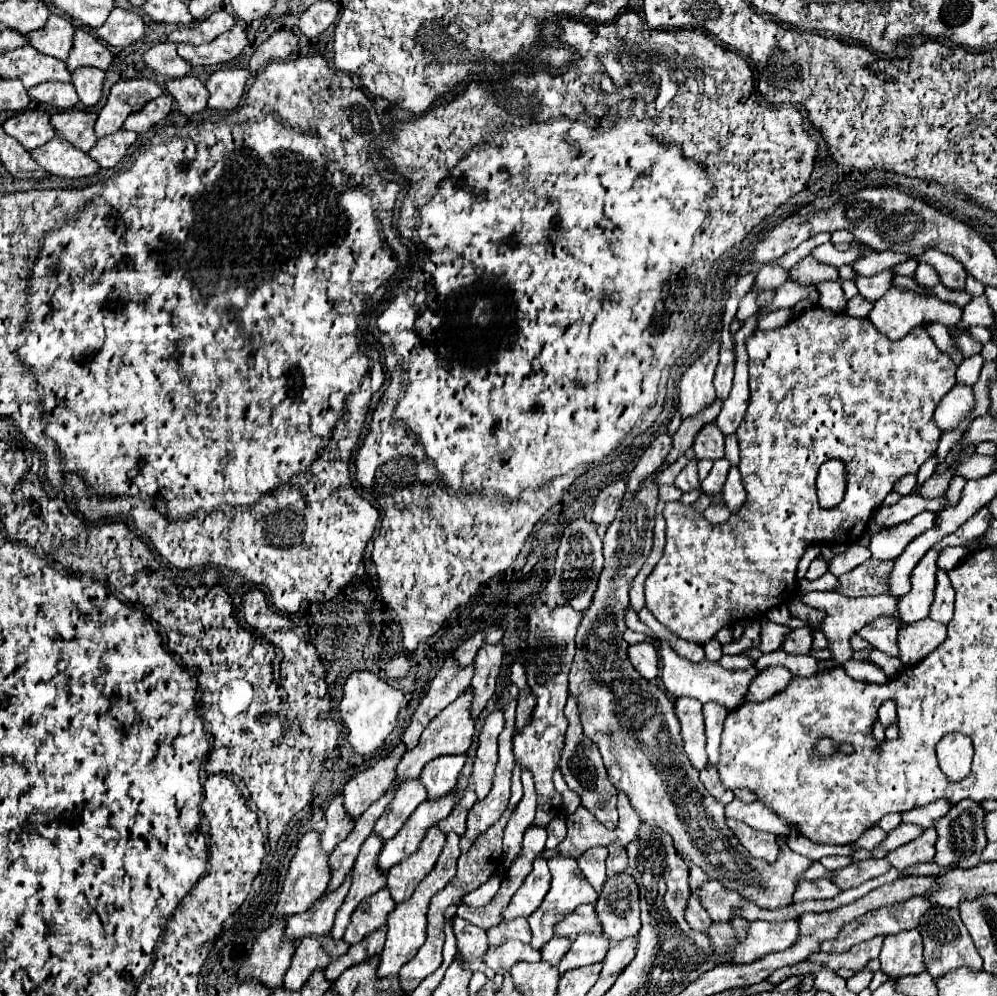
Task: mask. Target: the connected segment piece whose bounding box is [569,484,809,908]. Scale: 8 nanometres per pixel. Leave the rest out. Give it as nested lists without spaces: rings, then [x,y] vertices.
[[[647,484],[643,490],[639,490],[639,494],[635,494],[633,502],[627,502],[625,510],[619,510],[615,520],[607,528],[607,534],[603,538],[605,566],[599,578],[599,588],[577,632],[577,654],[571,666],[571,674],[569,674],[569,694],[573,694],[577,700],[583,732],[591,742],[597,744],[613,786],[629,798],[641,822],[653,830],[661,830],[669,834],[673,838],[673,846],[677,854],[683,860],[691,860],[709,876],[709,880],[719,880],[723,888],[737,892],[741,898],[757,904],[759,908],[789,906],[793,902],[791,896],[793,896],[793,886],[797,882],[797,864],[787,864],[787,862],[809,860],[809,858],[791,852],[785,846],[785,836],[779,836],[783,854],[779,854],[779,862],[771,866],[767,866],[767,862],[763,860],[751,858],[751,854],[743,850],[743,846],[739,844],[739,840],[735,838],[735,834],[725,822],[727,820],[725,806],[715,802],[715,798],[705,790],[703,782],[699,780],[699,772],[693,768],[691,760],[687,758],[683,750],[679,718],[675,716],[673,702],[667,698],[667,694],[657,684],[653,690],[653,684],[645,680],[639,672],[635,672],[627,658],[627,642],[623,640],[623,630],[625,630],[623,612],[629,606],[629,596],[627,596],[629,582],[639,572],[643,562],[647,560],[651,544],[653,544],[653,526],[655,526],[653,518],[655,518],[655,506],[659,502],[657,486]]]

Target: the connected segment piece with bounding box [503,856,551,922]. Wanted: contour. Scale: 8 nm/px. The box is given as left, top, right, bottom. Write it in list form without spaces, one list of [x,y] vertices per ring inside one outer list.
[[[539,856],[533,862],[533,870],[525,878],[523,886],[515,892],[509,906],[503,910],[503,920],[507,922],[513,918],[529,918],[543,902],[549,890],[549,884],[551,884],[551,874],[547,870],[547,860]]]

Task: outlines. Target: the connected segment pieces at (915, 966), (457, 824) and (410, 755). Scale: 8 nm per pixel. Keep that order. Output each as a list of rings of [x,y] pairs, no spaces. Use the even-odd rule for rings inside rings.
[[[913,928],[885,936],[879,960],[881,960],[881,972],[885,972],[889,978],[921,974],[925,971],[925,964],[923,964],[923,942],[919,930]]]
[[[469,788],[465,794],[463,794],[463,798],[455,804],[455,808],[453,808],[453,812],[445,818],[445,820],[441,820],[439,824],[437,824],[437,828],[443,832],[443,834],[449,834],[449,832],[455,832],[455,834],[463,834],[465,832],[465,818],[467,818],[467,812],[471,810],[471,806],[477,802],[477,796],[475,796],[475,792]]]
[[[467,690],[465,694],[461,694],[455,702],[451,702],[447,708],[443,708],[435,720],[431,720],[431,724],[425,728],[425,732],[421,734],[419,744],[413,750],[407,750],[403,760],[397,766],[397,780],[405,782],[405,780],[415,780],[419,778],[423,766],[437,758],[437,756],[445,756],[445,754],[465,754],[469,744],[471,744],[471,736],[475,732],[475,720],[469,716],[469,708],[471,708],[471,690]]]

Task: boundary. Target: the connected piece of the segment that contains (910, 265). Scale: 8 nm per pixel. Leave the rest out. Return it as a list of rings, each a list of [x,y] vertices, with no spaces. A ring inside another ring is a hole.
[[[907,260],[907,262],[901,262],[901,264],[893,266],[891,272],[893,272],[895,276],[911,276],[911,274],[915,272],[915,268],[917,268],[917,262],[915,262],[915,260]]]

